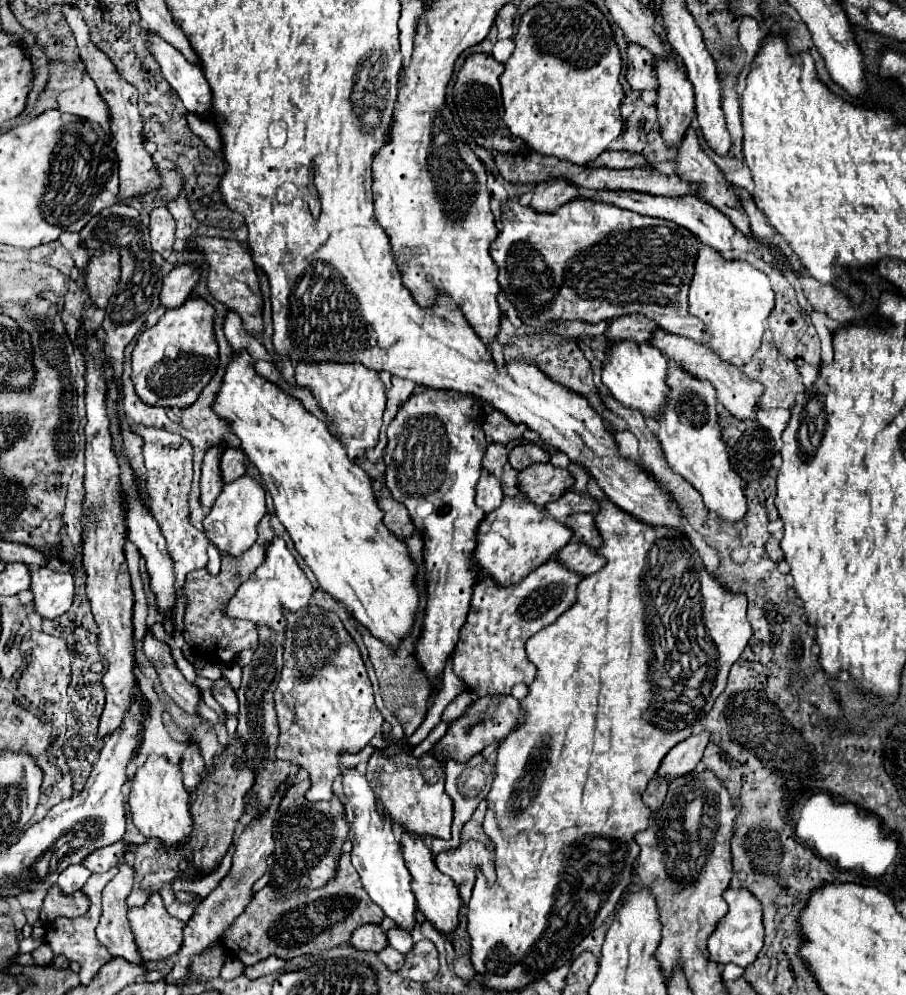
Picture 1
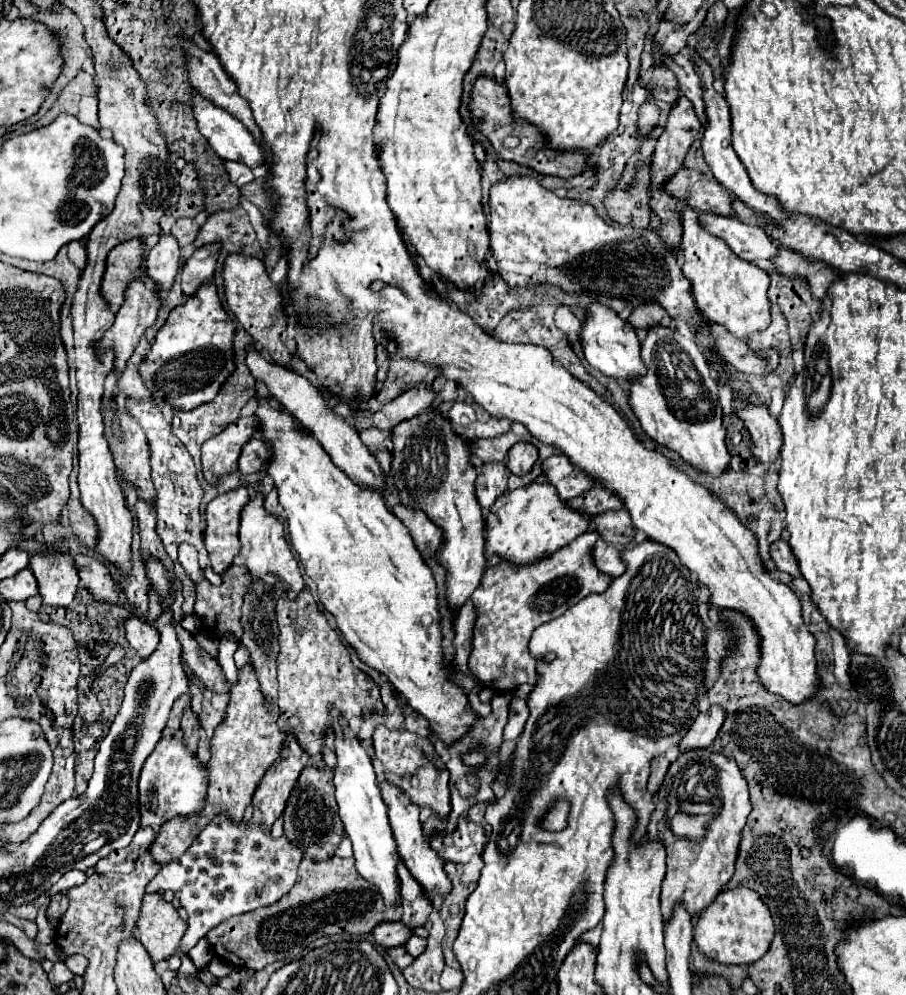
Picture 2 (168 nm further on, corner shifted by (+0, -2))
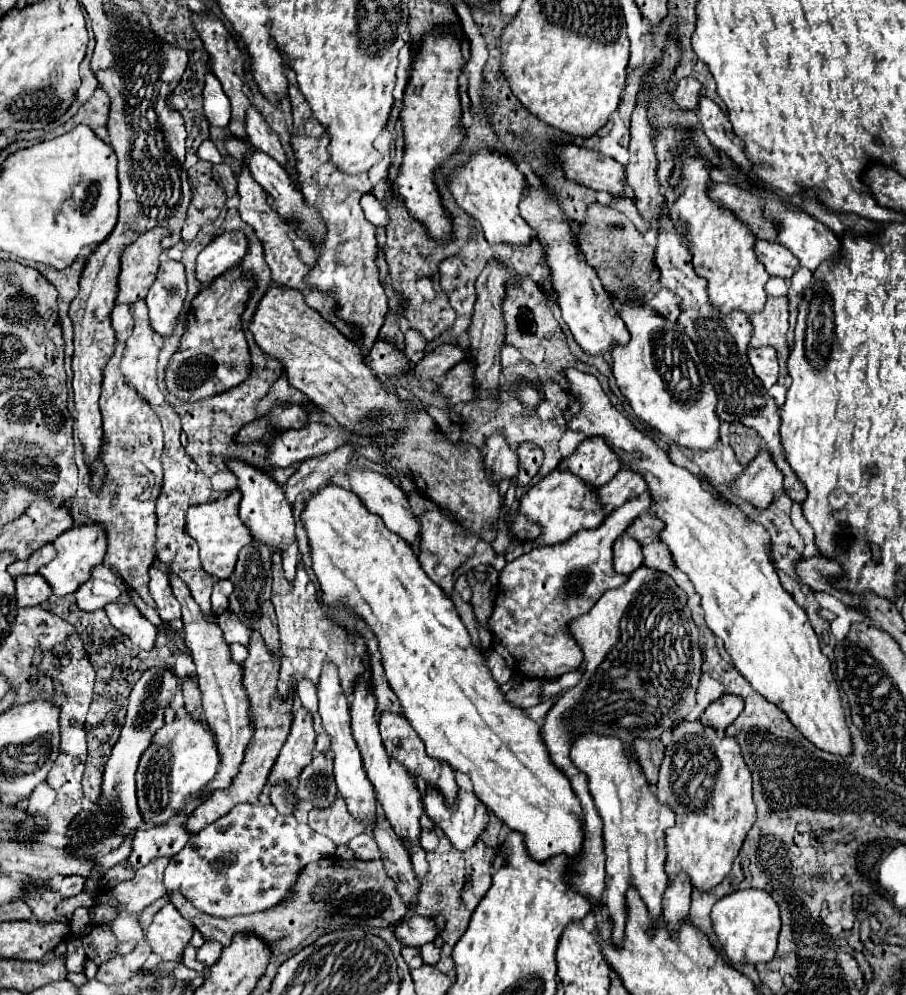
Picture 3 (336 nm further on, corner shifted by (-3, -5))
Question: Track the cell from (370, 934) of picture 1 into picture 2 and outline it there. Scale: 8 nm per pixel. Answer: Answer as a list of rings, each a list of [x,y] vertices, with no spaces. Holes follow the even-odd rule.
[[[393,921],[393,923],[381,923],[373,929],[373,937],[377,945],[383,945],[387,949],[403,945],[411,937],[411,927],[407,927],[403,921]]]

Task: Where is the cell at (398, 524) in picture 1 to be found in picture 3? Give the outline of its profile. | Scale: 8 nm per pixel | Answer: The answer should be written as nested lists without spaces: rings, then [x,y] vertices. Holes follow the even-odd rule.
[[[428,510],[428,512],[422,512],[420,516],[416,516],[418,524],[420,524],[420,552],[418,552],[418,558],[420,558],[420,564],[424,568],[424,572],[446,592],[450,594],[452,588],[454,588],[454,580],[456,576],[454,574],[448,574],[444,578],[440,578],[436,574],[436,566],[438,564],[444,564],[450,568],[450,572],[456,572],[458,568],[464,568],[464,570],[470,570],[474,566],[480,566],[480,564],[492,564],[498,572],[504,568],[506,560],[504,556],[496,556],[492,546],[482,542],[478,538],[478,534],[464,534],[464,530],[460,530],[460,526],[456,526],[456,522],[452,522],[452,518],[448,518],[442,510]]]

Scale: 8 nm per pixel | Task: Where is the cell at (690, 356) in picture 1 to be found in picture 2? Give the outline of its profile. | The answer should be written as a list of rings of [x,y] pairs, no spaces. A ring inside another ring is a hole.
[[[741,399],[735,401],[735,411],[751,433],[751,455],[759,463],[777,461],[783,445],[783,435],[777,419],[773,419],[761,403],[743,405]]]

